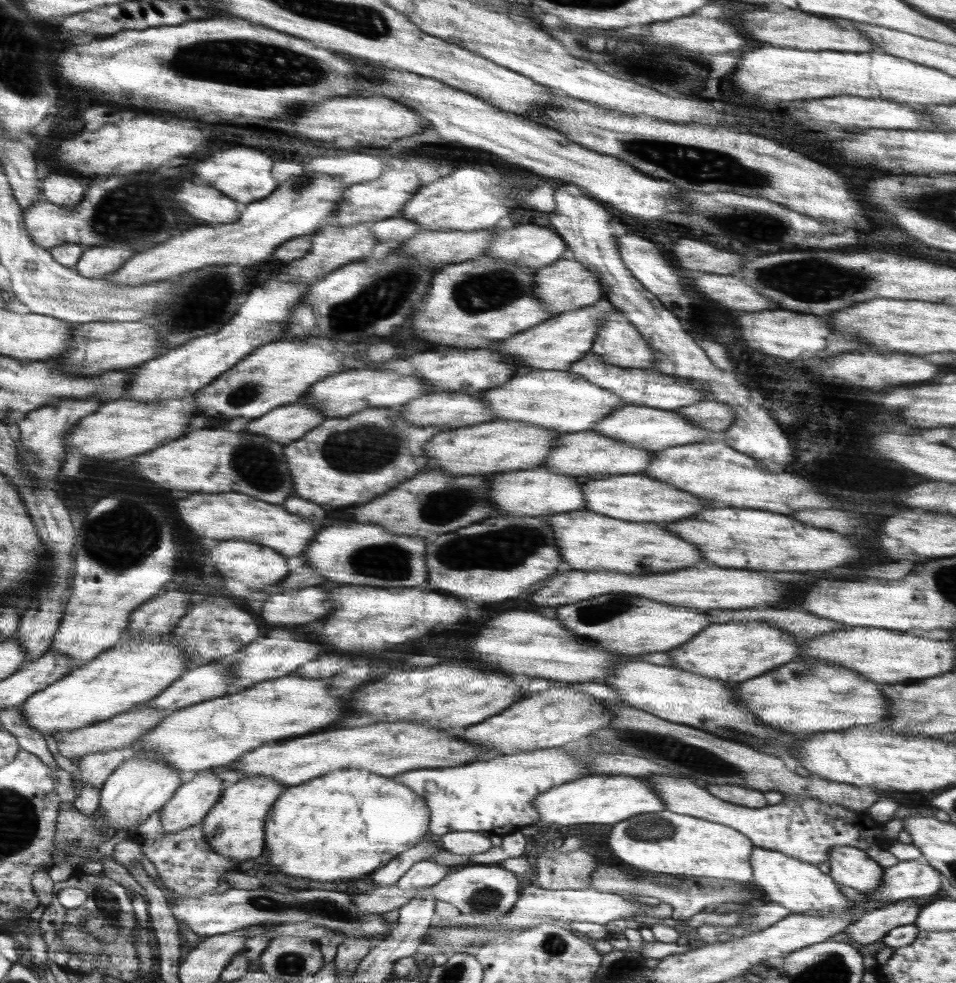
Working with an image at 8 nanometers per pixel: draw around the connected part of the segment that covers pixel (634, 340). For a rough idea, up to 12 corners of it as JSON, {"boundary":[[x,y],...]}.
{"boundary":[[620,312],[604,316],[590,352],[652,369],[655,349]]}

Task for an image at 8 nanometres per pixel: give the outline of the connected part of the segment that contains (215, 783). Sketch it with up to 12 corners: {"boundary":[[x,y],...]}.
{"boundary":[[200,771],[162,810],[169,834],[200,825],[224,779]]}

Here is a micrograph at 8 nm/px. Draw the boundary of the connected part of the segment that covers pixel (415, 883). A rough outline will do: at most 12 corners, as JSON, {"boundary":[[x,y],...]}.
{"boundary":[[424,859],[398,879],[402,890],[431,887],[451,873]]}

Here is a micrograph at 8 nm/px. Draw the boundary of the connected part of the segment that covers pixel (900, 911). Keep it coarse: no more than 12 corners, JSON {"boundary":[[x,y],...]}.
{"boundary":[[902,899],[869,909],[844,929],[856,946],[914,923],[922,904]]}

